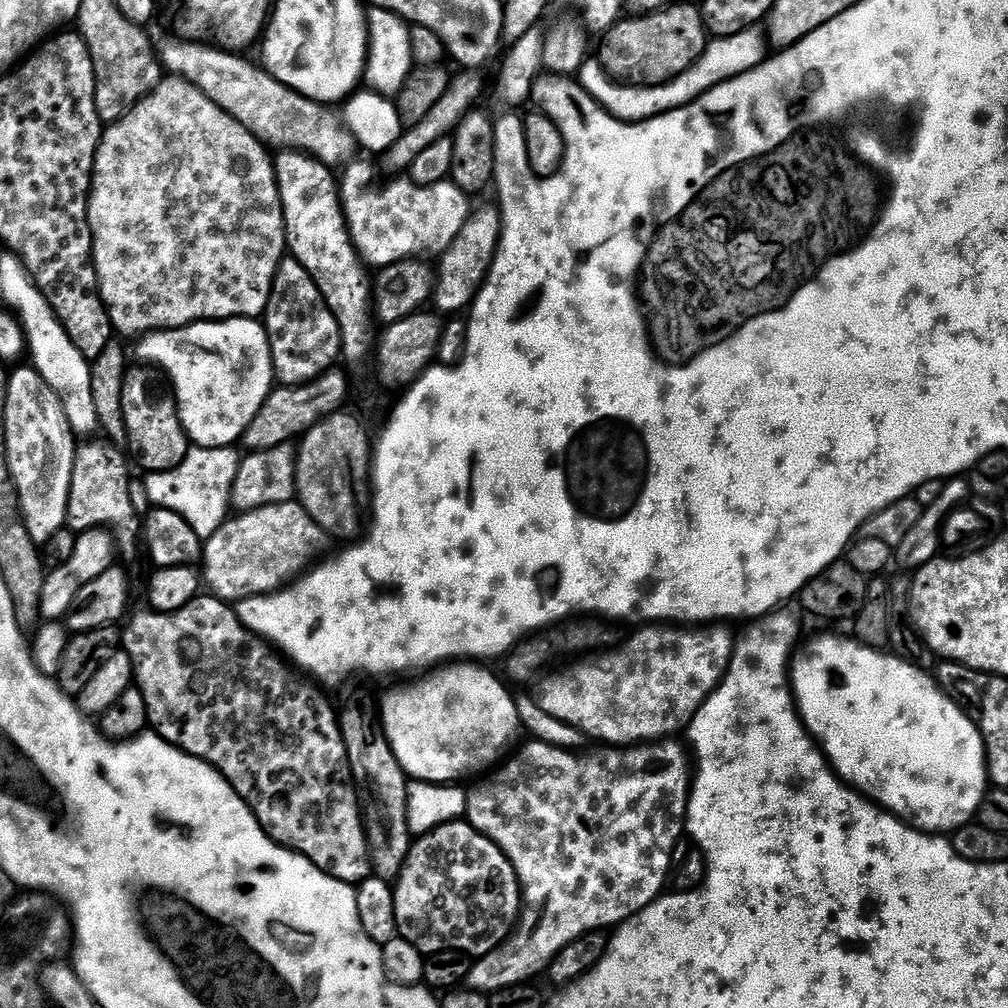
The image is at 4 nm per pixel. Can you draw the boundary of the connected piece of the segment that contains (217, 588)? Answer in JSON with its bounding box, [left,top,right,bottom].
[203,502,325,602]

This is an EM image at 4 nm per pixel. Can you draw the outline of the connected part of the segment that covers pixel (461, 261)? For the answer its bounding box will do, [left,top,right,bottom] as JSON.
[434,207,502,314]

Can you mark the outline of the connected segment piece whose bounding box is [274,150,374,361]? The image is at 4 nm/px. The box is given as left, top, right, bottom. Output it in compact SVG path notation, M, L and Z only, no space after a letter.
M286 150L290 152L275 153L276 185L280 191L280 201L284 211L284 239L286 248L295 260L300 263L314 278L322 298L330 306L334 318L340 327L340 347L343 359L358 360L370 352L374 312L370 307L370 276L367 276L365 265L358 257L352 236L348 233L348 223L344 219L345 205L342 203L342 192L338 180L332 177L333 169L323 164L315 156L304 150Z

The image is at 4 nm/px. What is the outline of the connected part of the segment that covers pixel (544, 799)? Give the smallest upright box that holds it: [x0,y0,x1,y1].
[466,739,690,994]

